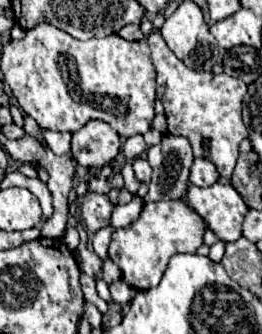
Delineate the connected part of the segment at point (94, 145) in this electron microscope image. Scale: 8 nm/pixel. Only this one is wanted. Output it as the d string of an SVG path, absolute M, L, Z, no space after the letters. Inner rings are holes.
M89 120L71 138L71 158L79 166L101 168L109 164L121 150L119 134L101 120Z

